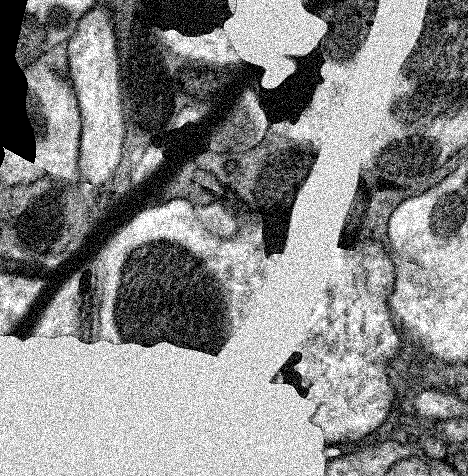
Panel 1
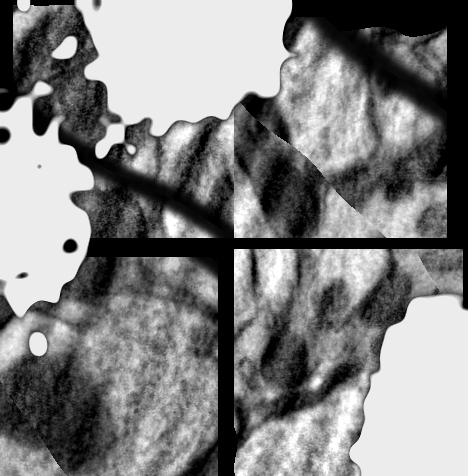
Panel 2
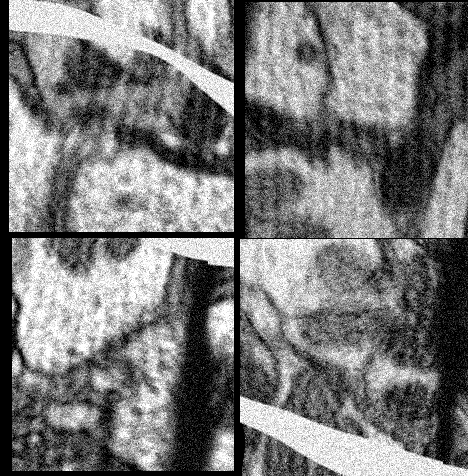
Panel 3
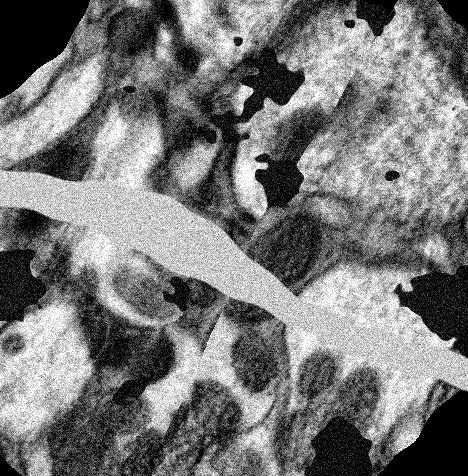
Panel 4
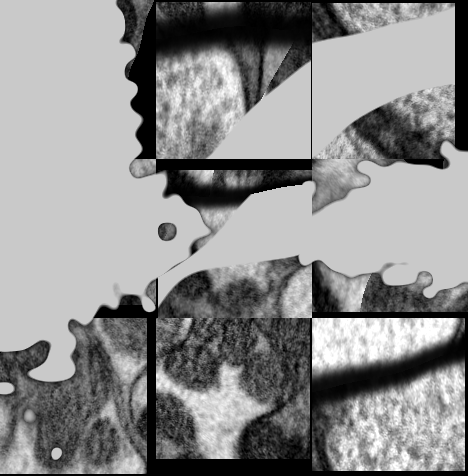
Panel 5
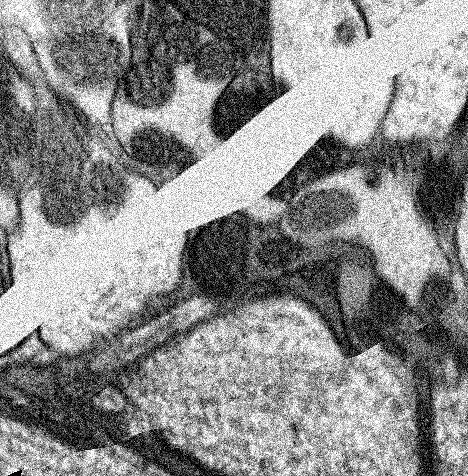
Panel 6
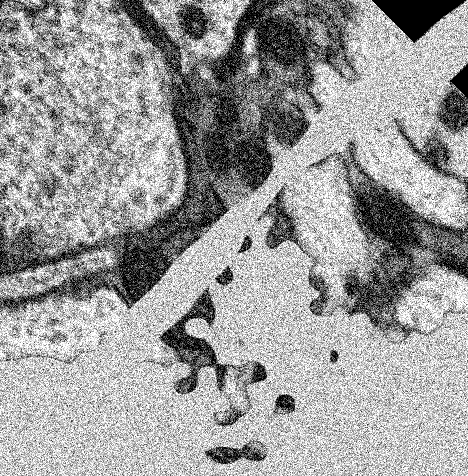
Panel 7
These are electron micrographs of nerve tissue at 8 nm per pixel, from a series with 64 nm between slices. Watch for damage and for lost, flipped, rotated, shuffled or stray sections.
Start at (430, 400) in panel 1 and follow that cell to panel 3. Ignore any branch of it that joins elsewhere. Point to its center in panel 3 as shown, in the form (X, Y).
(69, 417)

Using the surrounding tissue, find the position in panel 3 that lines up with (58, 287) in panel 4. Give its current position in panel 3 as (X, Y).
(331, 133)

